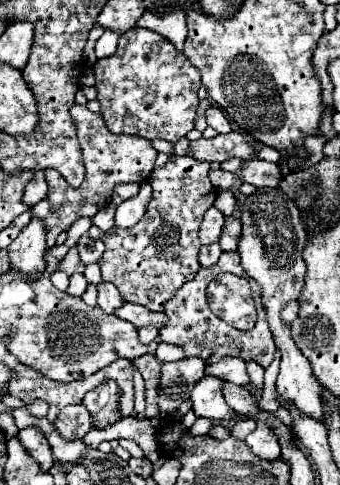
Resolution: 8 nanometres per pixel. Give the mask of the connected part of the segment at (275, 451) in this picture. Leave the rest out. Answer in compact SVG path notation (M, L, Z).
M259 423L257 429L245 439L249 449L259 457L259 459L279 459L279 443L277 437L271 433L271 429L265 423Z

